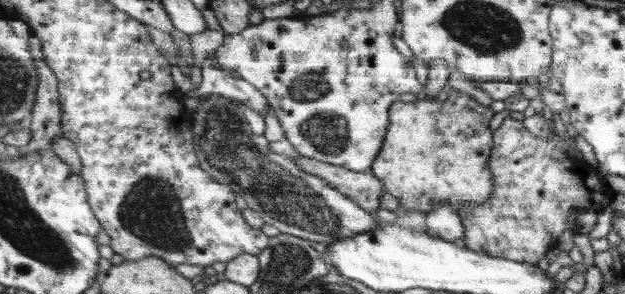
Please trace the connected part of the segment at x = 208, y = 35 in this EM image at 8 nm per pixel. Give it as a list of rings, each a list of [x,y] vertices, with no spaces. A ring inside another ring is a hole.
[[[208,29],[201,32],[201,34],[190,36],[194,65],[191,67],[189,77],[194,85],[199,86],[202,81],[201,66],[205,59],[212,56],[217,48],[223,46],[225,37],[221,32]]]

